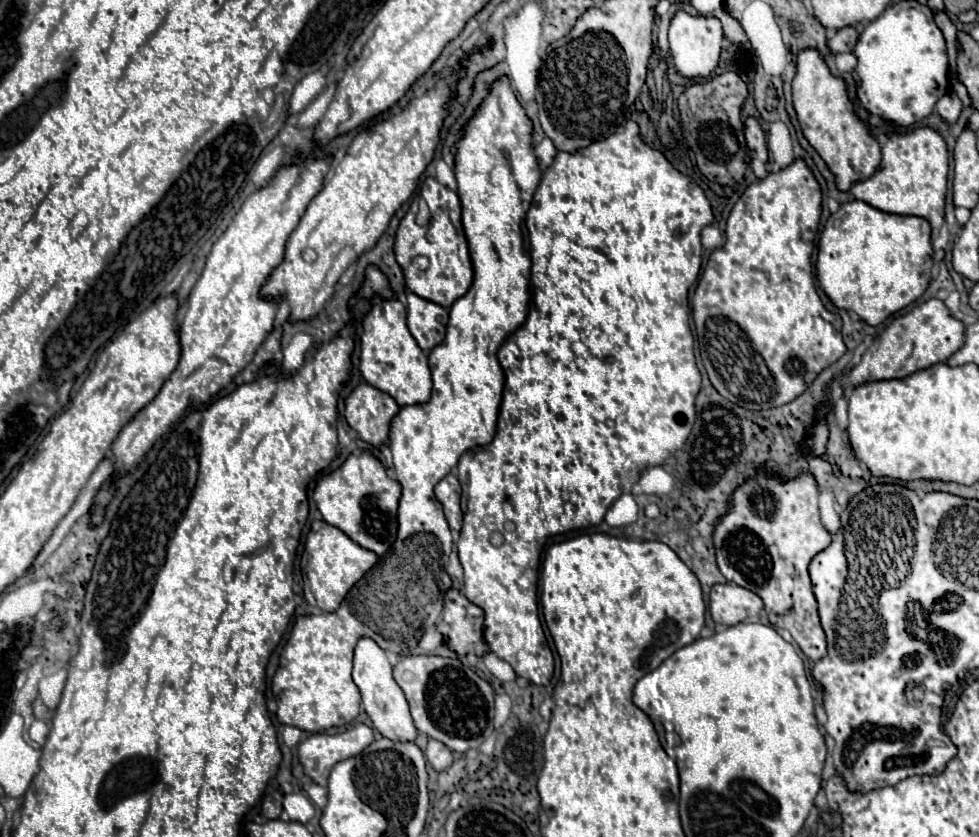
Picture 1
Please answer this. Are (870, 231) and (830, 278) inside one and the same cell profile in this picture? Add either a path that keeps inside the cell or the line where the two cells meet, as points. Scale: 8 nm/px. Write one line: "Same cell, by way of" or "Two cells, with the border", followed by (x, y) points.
Same cell, by way of (856, 242), (847, 257)

